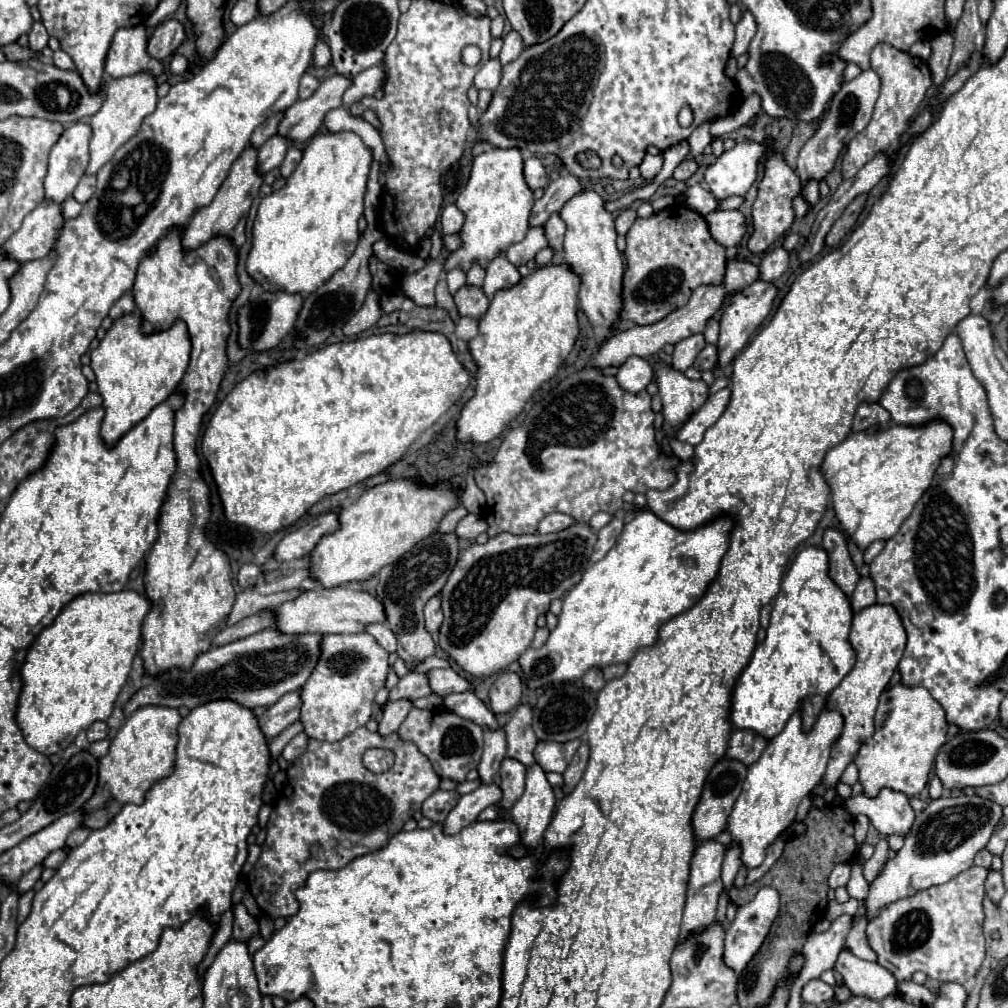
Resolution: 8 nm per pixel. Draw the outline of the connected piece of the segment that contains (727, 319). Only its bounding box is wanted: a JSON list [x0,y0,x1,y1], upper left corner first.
[717,281,777,369]

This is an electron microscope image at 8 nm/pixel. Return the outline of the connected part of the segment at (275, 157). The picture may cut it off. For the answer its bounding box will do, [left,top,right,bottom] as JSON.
[257,135,289,175]

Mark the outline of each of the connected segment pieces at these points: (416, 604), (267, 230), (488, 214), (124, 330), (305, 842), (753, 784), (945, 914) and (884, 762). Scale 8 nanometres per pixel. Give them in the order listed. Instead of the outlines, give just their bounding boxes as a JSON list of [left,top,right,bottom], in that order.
[[375,531,459,665],[247,133,371,293],[445,147,533,273],[91,315,189,447],[249,727,439,919],[727,709,841,869],[867,867,985,983],[855,685,947,797]]

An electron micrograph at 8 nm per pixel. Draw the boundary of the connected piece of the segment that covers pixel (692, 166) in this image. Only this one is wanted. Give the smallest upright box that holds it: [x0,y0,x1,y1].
[673,159,697,181]

